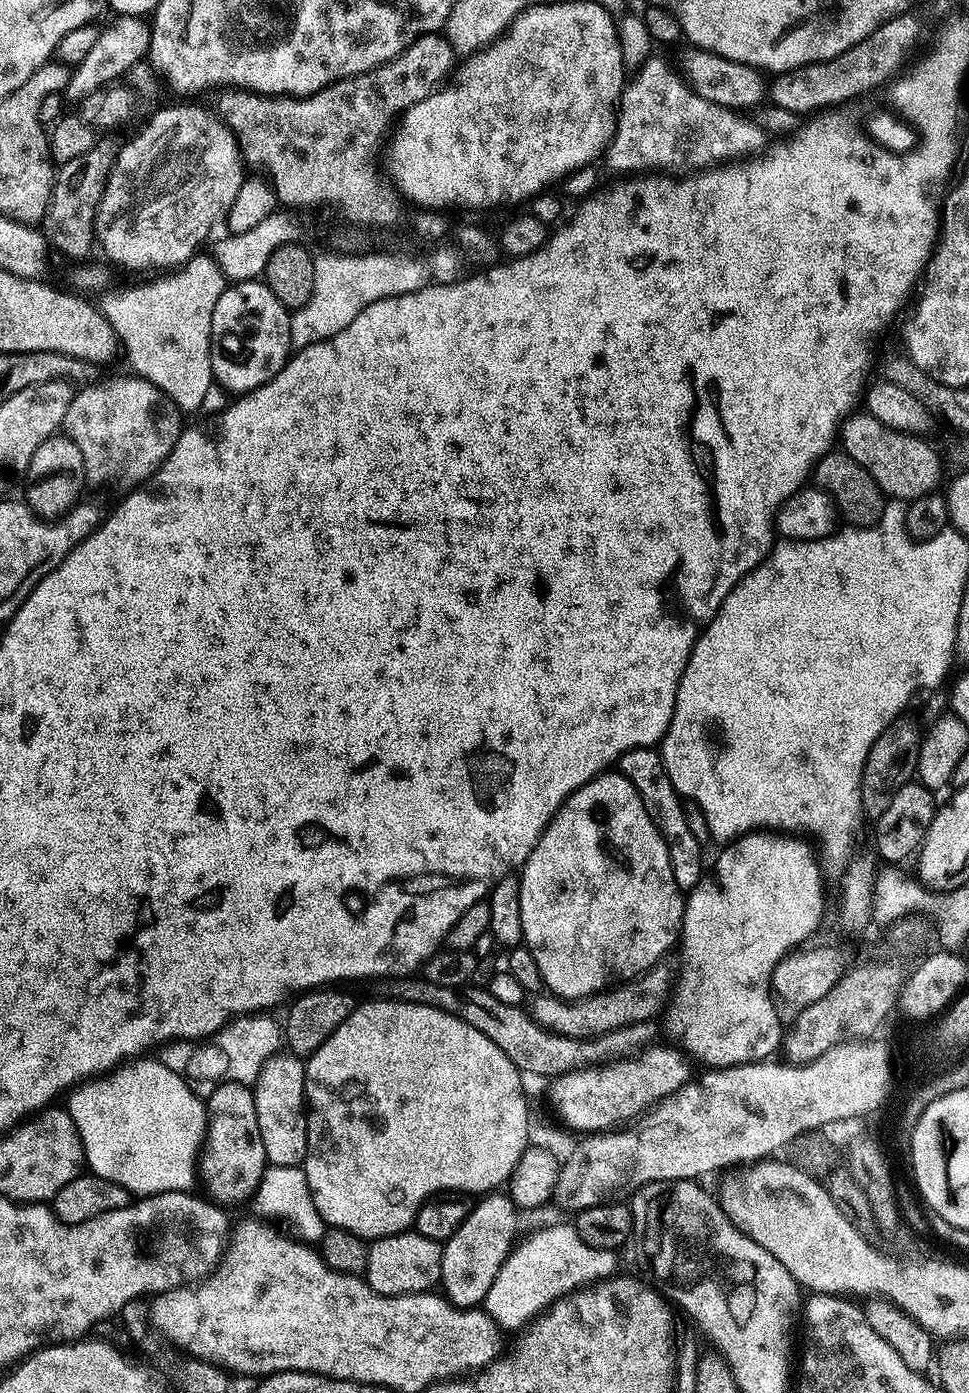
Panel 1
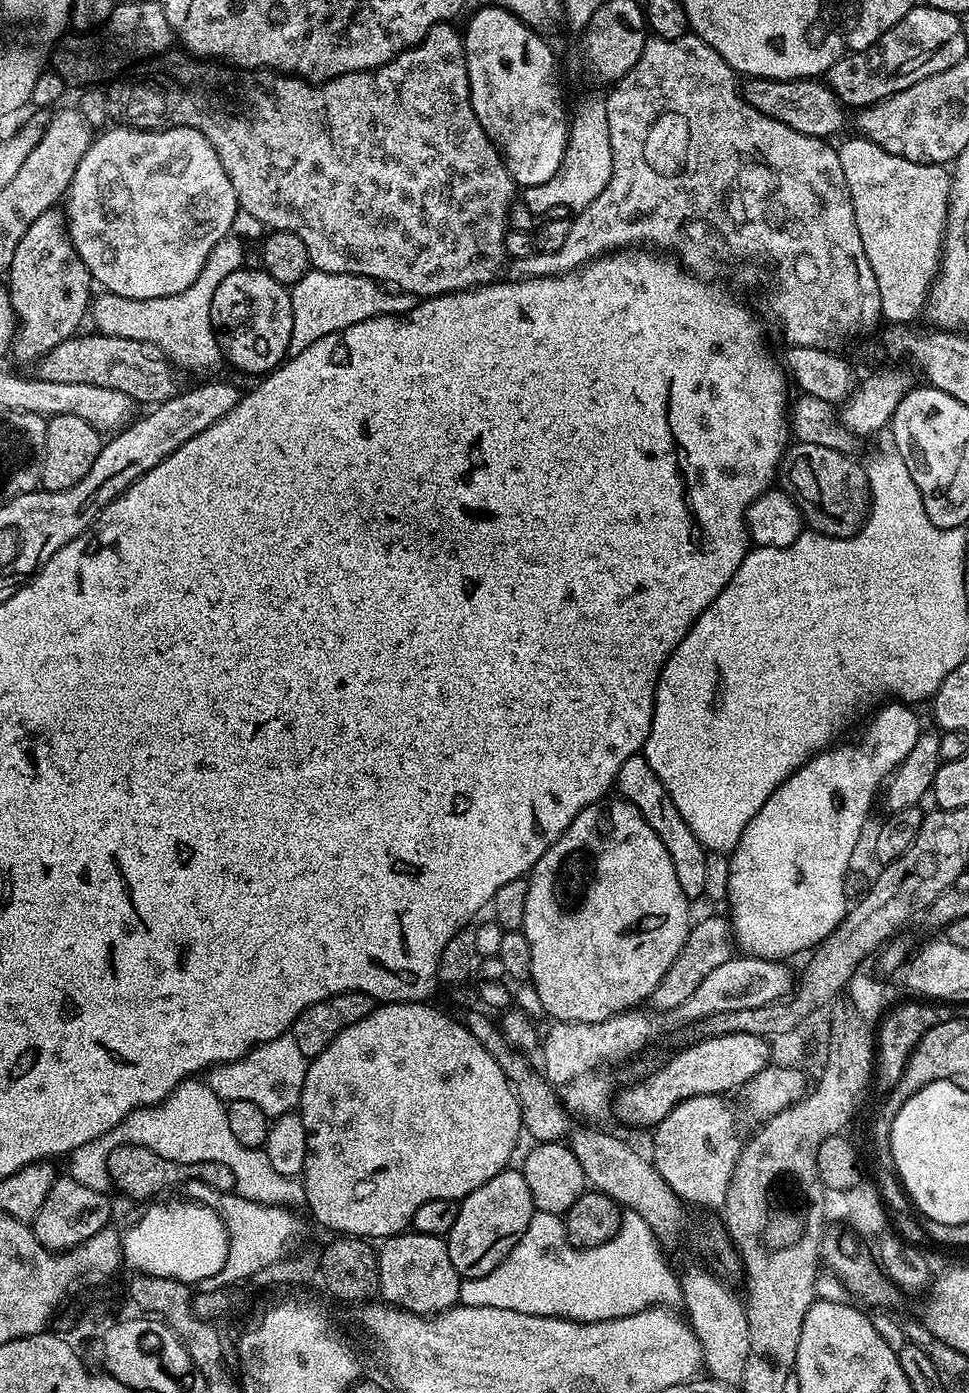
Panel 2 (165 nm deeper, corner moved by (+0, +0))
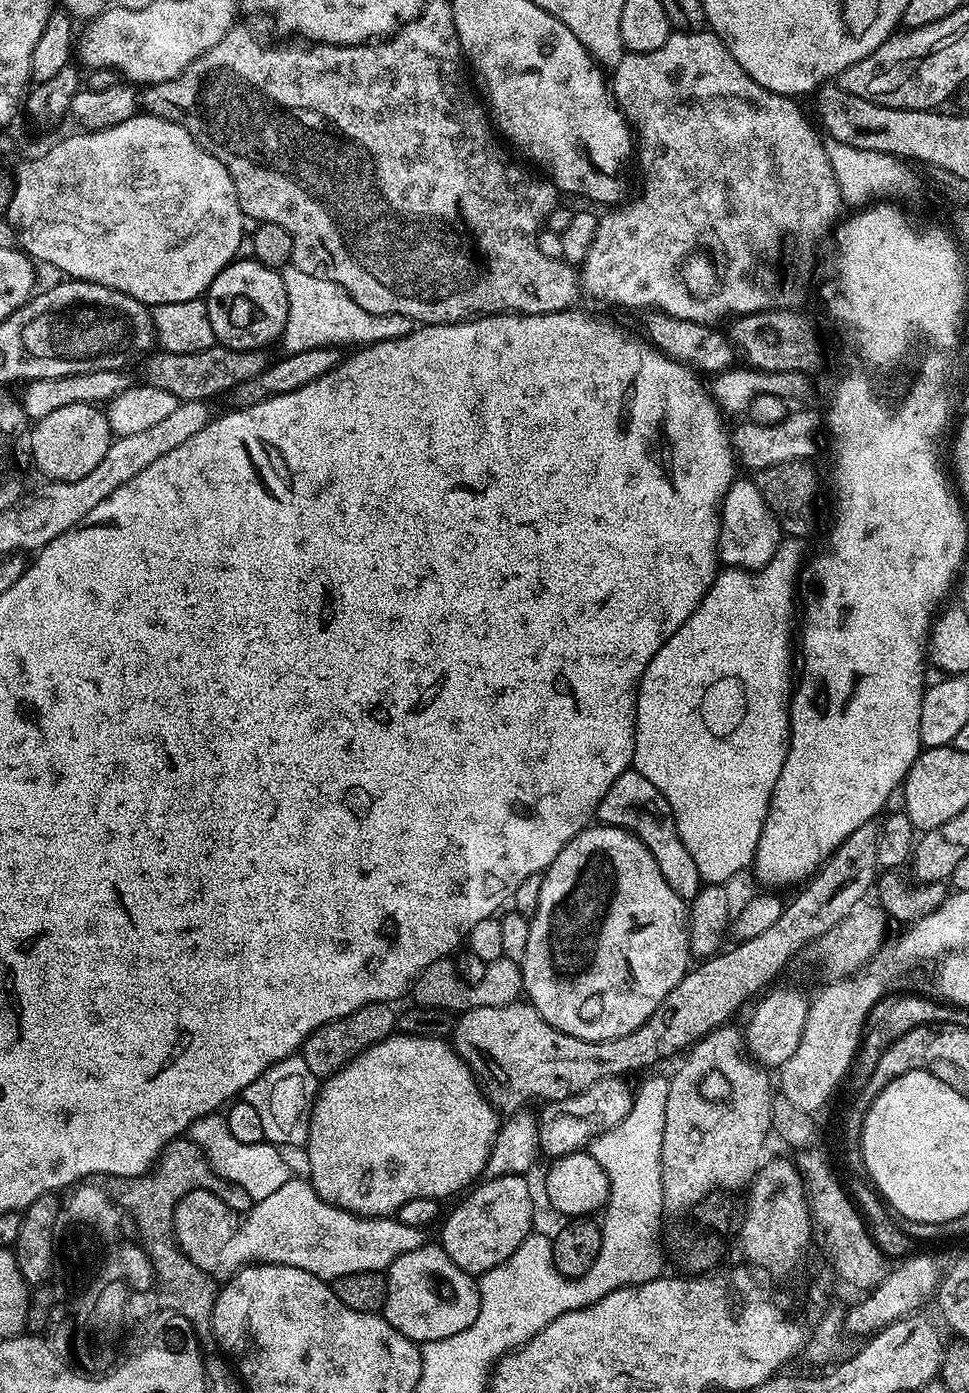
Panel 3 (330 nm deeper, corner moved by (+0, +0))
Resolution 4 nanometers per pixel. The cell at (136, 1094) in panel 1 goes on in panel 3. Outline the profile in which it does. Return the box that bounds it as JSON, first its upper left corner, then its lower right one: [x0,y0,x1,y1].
[190,1115,294,1202]

